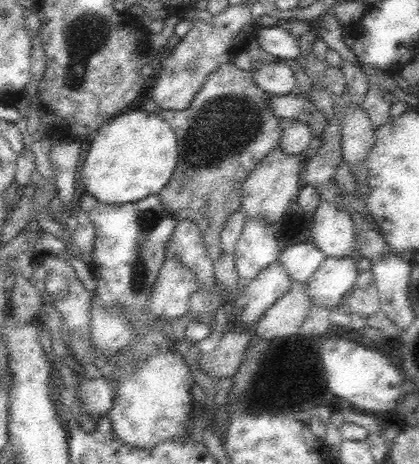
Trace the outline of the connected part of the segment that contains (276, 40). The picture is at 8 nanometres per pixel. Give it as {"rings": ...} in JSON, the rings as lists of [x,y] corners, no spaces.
{"rings":[[[262,26],[262,29],[255,33],[255,39],[266,53],[274,55],[281,61],[288,59],[297,59],[299,52],[298,40],[296,36],[292,36],[287,30],[280,26]]]}

